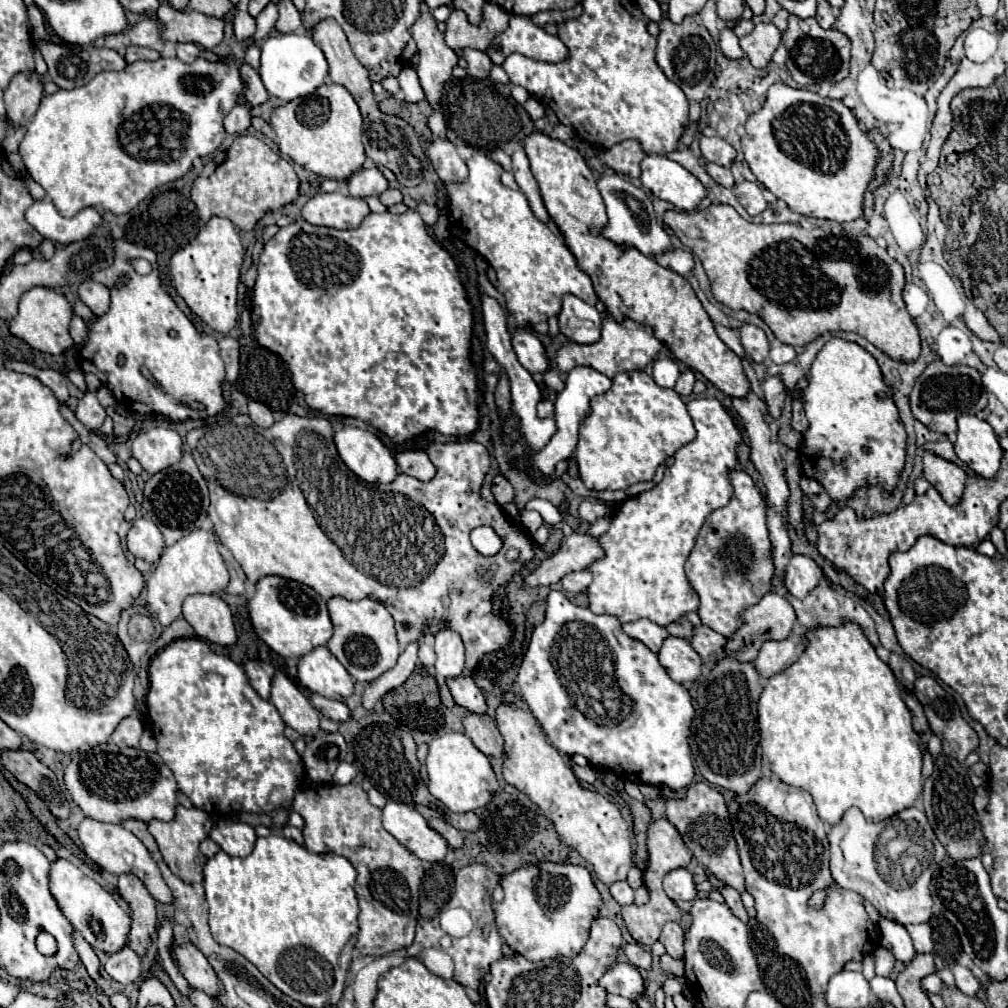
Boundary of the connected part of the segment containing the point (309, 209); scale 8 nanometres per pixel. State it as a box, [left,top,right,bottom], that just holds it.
[301,193,369,229]

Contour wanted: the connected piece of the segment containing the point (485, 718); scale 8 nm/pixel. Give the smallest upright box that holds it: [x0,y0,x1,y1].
[463,713,503,757]

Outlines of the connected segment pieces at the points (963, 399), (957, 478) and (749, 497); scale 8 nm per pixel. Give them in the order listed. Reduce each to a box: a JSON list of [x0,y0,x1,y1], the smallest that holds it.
[[909,359,987,435],[923,451,967,503],[685,469,773,637]]

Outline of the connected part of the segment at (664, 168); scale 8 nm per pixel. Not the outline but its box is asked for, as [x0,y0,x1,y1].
[641,153,707,211]

